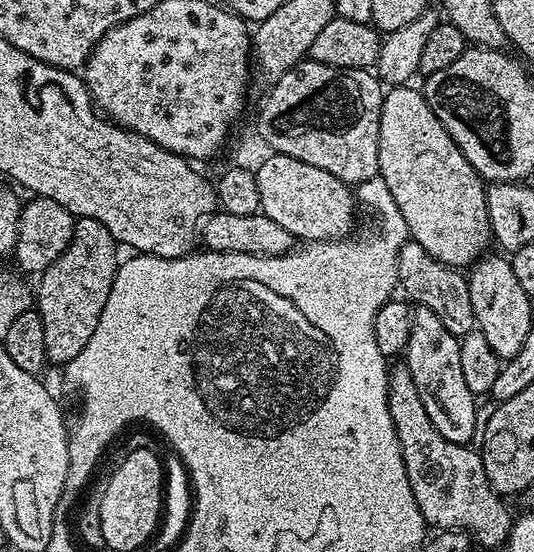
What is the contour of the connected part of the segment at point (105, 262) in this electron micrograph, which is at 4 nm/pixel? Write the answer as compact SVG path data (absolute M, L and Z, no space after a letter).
M94 218L77 219L68 248L40 274L35 309L43 321L47 361L50 364L68 365L94 336L119 266L117 251L119 245L99 221Z

